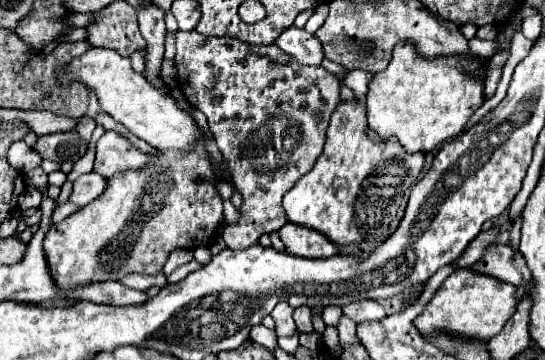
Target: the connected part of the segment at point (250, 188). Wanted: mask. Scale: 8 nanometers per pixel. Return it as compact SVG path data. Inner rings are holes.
M195 31L177 33L177 79L187 101L205 113L215 143L223 153L231 181L243 197L239 219L221 233L229 249L247 249L259 243L259 237L281 229L287 219L281 207L283 195L315 165L325 145L325 133L331 113L341 103L341 83L323 67L303 67L277 45L249 45L233 37L205 37Z

